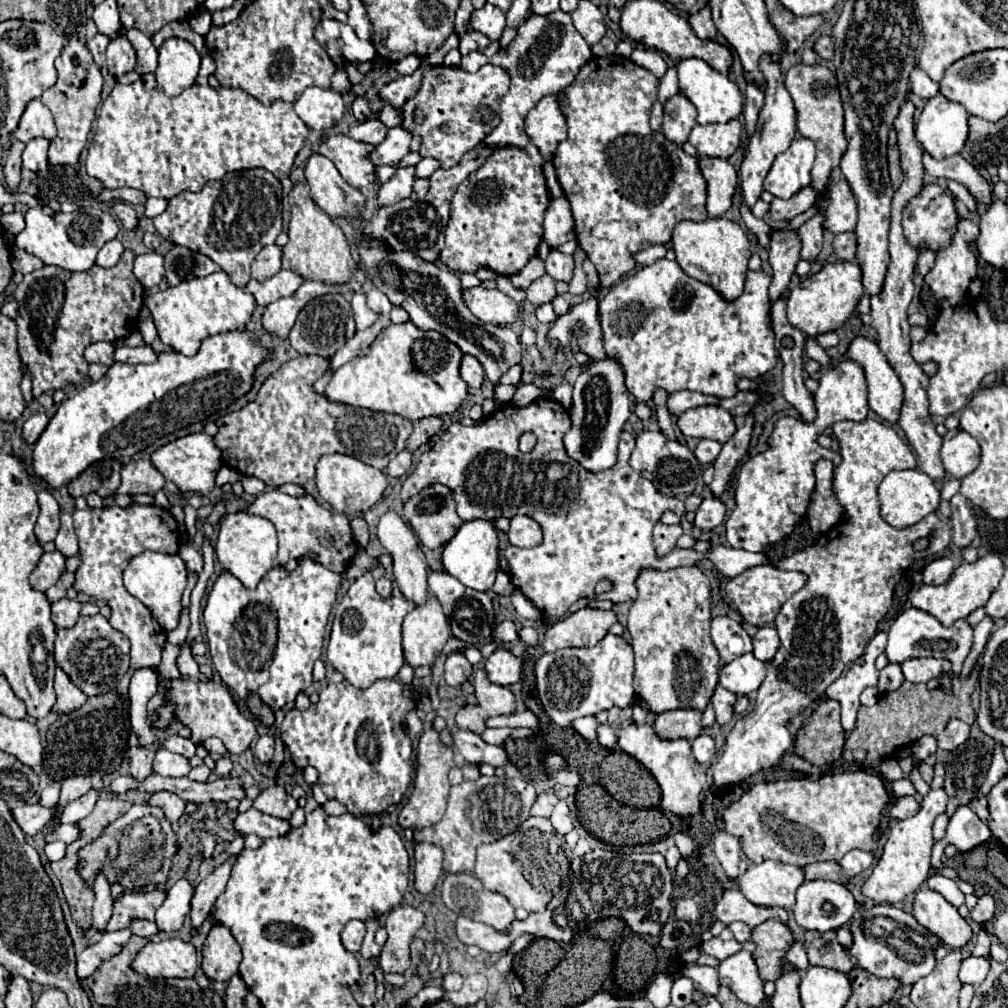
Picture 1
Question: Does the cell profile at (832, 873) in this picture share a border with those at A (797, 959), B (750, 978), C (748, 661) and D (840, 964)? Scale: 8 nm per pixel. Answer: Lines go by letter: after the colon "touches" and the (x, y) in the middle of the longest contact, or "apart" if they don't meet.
A: apart
B: apart
C: apart
D: apart

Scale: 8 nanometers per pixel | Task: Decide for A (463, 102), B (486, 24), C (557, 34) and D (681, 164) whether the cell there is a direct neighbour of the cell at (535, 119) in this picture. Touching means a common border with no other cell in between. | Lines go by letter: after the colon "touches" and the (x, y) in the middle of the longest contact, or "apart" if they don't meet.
A: apart
B: apart
C: touches (527, 134)
D: touches (565, 124)

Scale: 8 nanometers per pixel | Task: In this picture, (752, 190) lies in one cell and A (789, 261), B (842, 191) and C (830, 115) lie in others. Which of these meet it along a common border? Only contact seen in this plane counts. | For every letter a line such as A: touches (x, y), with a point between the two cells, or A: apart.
A: apart
B: apart
C: touches (793, 103)

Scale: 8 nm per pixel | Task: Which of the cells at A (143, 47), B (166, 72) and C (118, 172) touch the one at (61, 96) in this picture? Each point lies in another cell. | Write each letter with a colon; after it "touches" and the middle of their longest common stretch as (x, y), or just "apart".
A: apart
B: apart
C: touches (96, 114)

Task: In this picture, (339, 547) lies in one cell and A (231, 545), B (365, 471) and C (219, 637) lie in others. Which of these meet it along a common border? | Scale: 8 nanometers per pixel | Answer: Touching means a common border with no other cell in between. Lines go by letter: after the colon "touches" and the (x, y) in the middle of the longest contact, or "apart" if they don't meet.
A: touches (273, 526)
B: touches (338, 512)
C: touches (321, 564)

